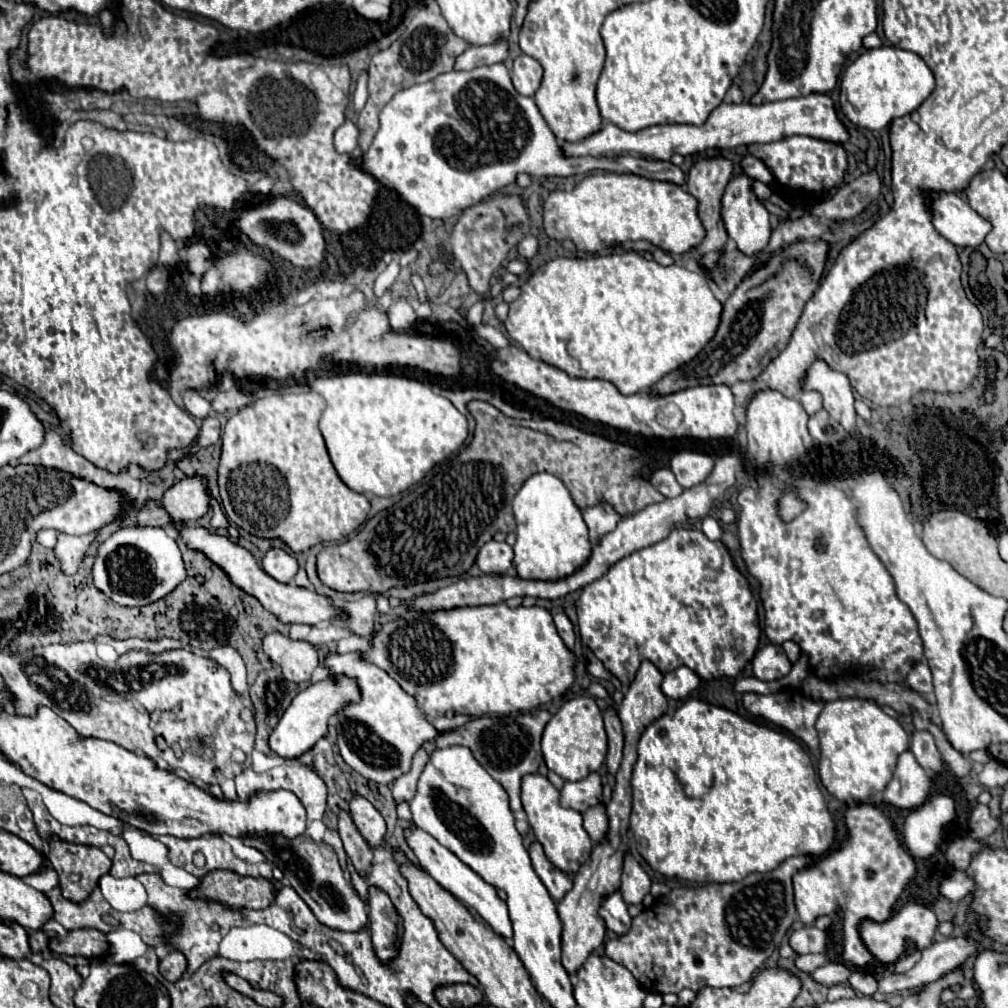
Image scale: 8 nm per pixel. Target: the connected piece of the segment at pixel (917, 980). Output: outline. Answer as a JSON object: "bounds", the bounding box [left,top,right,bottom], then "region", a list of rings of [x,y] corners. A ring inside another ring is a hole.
{"bounds":[877,936,977,994],"region":[[[963,936],[931,944],[929,948],[923,950],[921,960],[911,970],[881,978],[877,990],[883,994],[893,994],[935,982],[945,972],[951,972],[957,966],[965,964],[967,958],[975,952],[977,952],[977,942],[973,938],[963,938]]]}

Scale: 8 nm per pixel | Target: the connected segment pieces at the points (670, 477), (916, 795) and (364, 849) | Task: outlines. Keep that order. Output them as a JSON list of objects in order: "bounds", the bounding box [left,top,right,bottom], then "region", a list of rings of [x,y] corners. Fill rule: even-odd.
[{"bounds":[649,468,683,498],"region":[[[659,468],[659,470],[655,470],[655,472],[651,474],[649,482],[666,498],[677,497],[683,492],[682,487],[679,486],[677,480],[675,480],[675,474],[673,474],[669,468]]]},{"bounds":[883,750,931,810],"region":[[[907,750],[899,756],[897,770],[883,792],[883,802],[899,810],[913,810],[927,800],[929,788],[931,780],[927,772],[915,764],[915,756]]]},{"bounds":[337,810,373,878],"region":[[[345,810],[339,812],[339,828],[337,830],[339,830],[345,852],[347,852],[349,860],[353,862],[357,874],[365,878],[373,864],[373,852],[371,852],[369,844],[363,840],[363,836],[359,834],[359,830],[355,828],[349,812],[345,812]]]}]

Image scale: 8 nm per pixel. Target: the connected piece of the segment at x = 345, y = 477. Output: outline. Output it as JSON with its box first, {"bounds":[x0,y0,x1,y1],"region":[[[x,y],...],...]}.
{"bounds":[307,371,467,496],"region":[[[359,371],[315,378],[307,384],[327,400],[319,430],[325,438],[331,462],[339,478],[355,492],[373,496],[395,496],[419,482],[437,462],[453,454],[467,438],[467,418],[441,396],[444,387],[416,379],[378,372]]]}

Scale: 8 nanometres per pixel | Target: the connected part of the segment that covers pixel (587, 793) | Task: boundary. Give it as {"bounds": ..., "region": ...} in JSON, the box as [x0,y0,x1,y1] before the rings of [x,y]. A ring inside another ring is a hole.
{"bounds":[561,774,601,812],"region":[[[589,774],[577,782],[565,782],[561,790],[561,804],[563,808],[571,808],[577,812],[585,812],[587,808],[601,802],[601,778],[599,774]]]}

